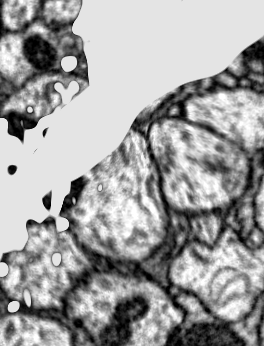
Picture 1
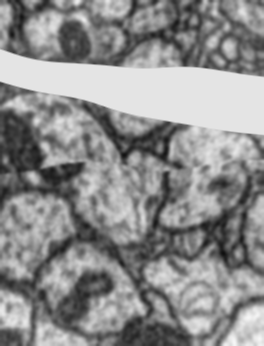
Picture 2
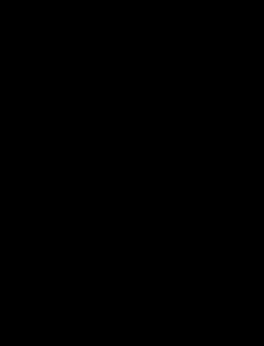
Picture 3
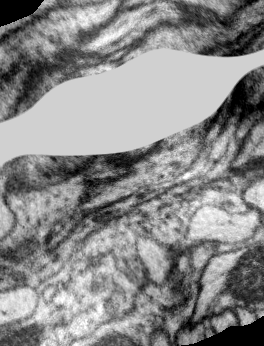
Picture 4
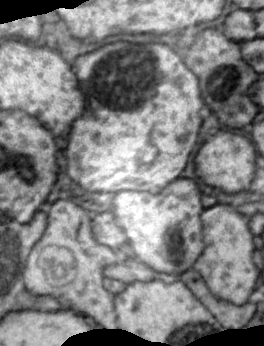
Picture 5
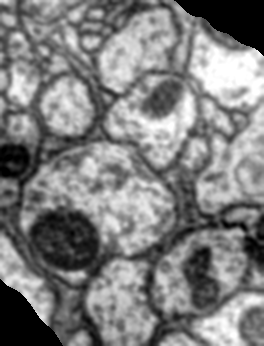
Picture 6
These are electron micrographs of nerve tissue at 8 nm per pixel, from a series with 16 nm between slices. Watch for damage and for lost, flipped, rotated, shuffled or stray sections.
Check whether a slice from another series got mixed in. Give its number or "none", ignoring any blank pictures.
4

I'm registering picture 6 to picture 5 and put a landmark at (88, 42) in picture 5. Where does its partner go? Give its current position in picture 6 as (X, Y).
(53, 285)

